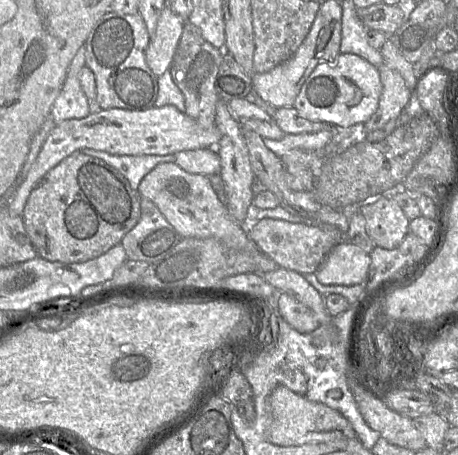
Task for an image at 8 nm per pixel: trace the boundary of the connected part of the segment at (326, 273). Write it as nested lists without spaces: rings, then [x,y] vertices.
[[[343,240],[330,250],[315,274],[324,285],[352,286],[366,279],[370,262],[369,253]]]

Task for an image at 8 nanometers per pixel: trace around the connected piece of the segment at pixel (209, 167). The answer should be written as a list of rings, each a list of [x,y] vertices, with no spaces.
[[[216,149],[185,150],[174,155],[175,163],[188,173],[210,176],[221,171]]]

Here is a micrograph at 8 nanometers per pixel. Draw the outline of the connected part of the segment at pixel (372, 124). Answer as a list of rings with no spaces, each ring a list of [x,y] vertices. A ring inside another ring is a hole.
[[[383,63],[378,68],[382,92],[375,113],[364,123],[365,133],[383,127],[391,119],[397,119],[412,95],[402,76]]]

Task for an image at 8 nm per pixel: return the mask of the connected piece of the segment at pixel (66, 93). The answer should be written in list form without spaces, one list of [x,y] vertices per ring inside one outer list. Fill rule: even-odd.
[[[85,44],[78,49],[68,69],[65,83],[55,99],[51,117],[55,124],[69,119],[81,119],[90,114],[87,97],[84,94],[79,73],[85,66]]]

